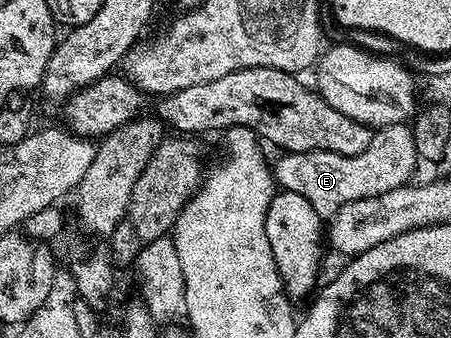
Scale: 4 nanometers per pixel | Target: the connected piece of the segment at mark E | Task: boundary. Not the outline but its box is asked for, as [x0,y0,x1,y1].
[271,122,419,220]

